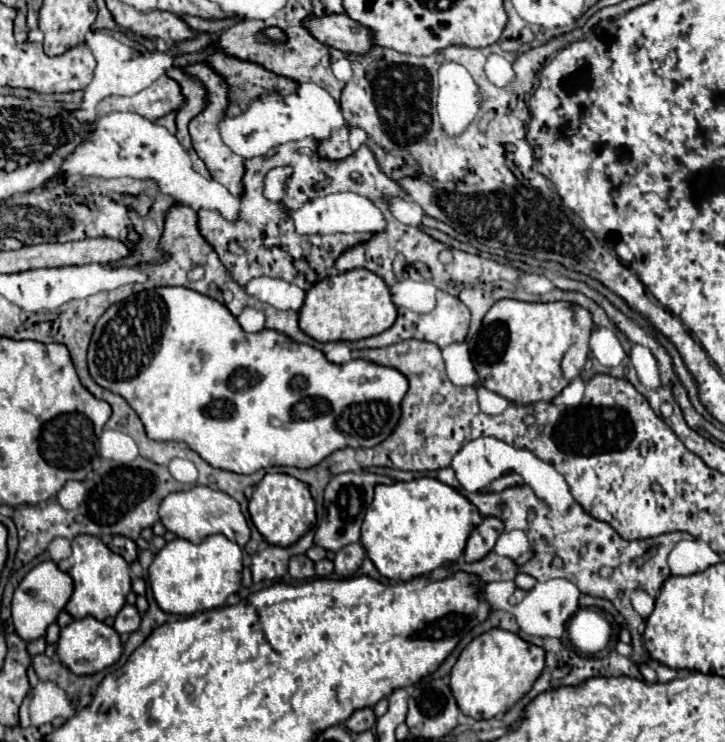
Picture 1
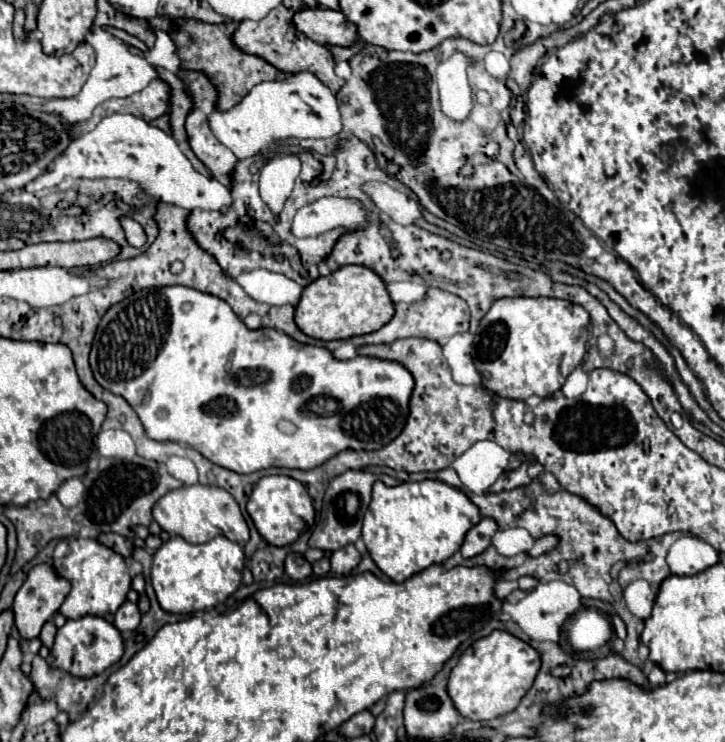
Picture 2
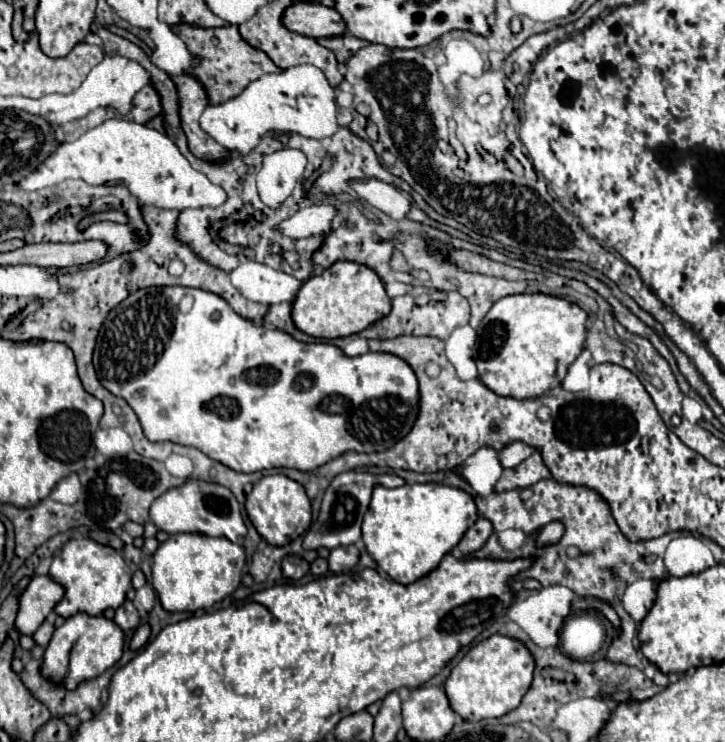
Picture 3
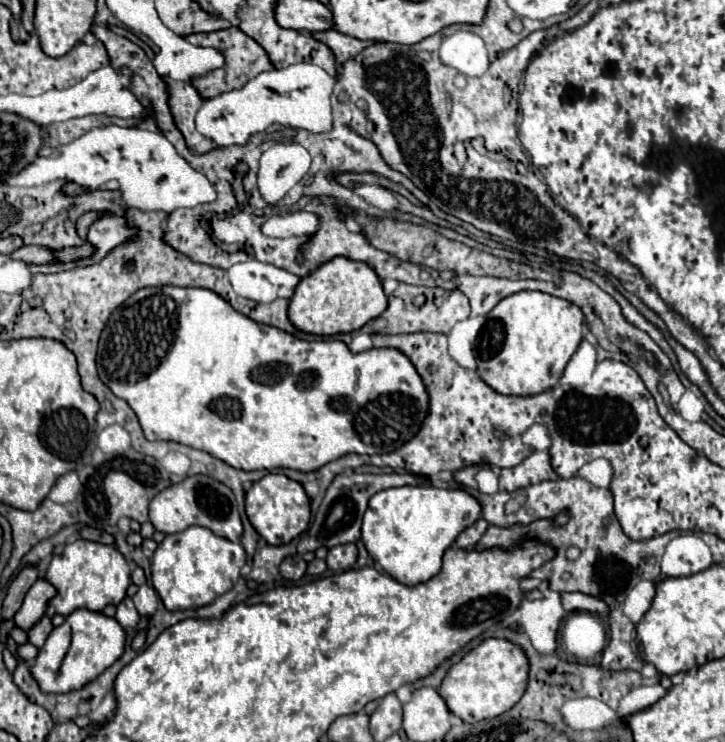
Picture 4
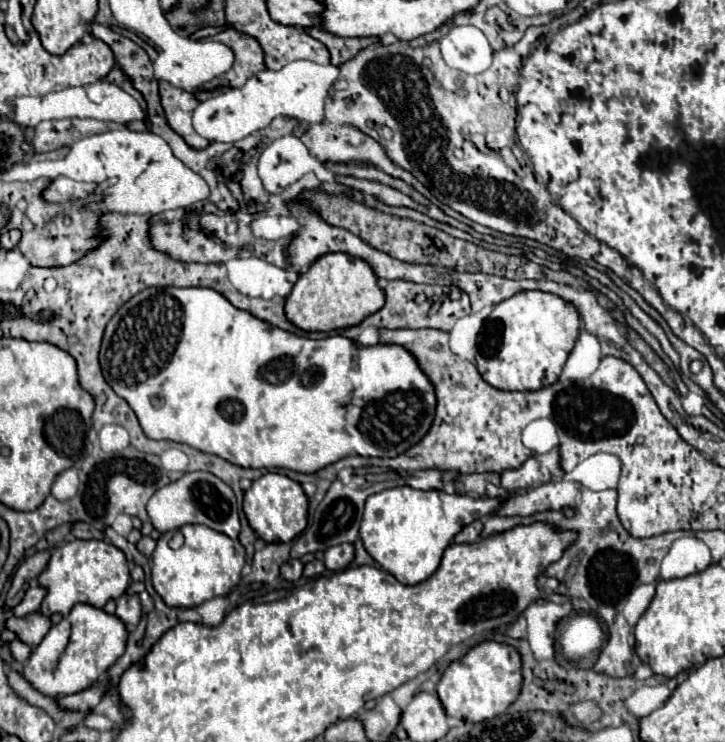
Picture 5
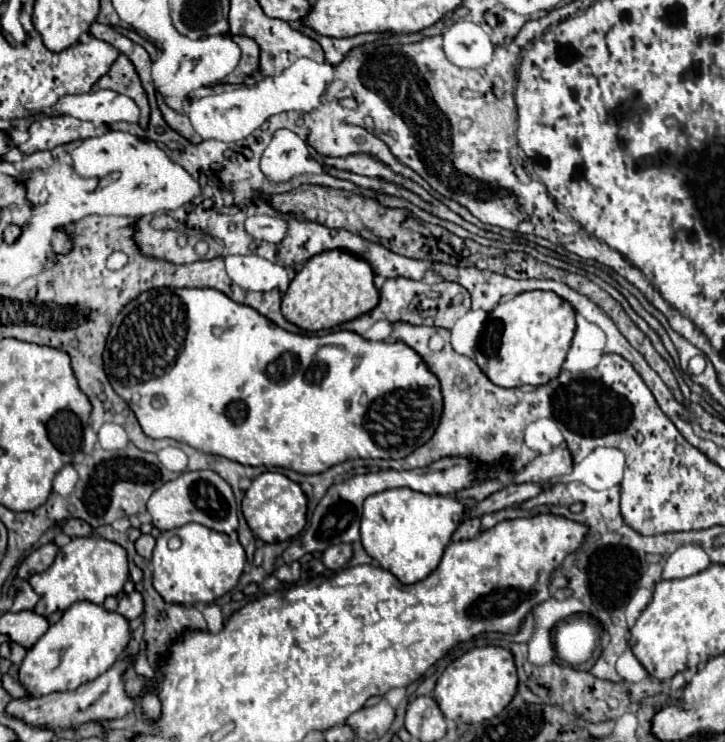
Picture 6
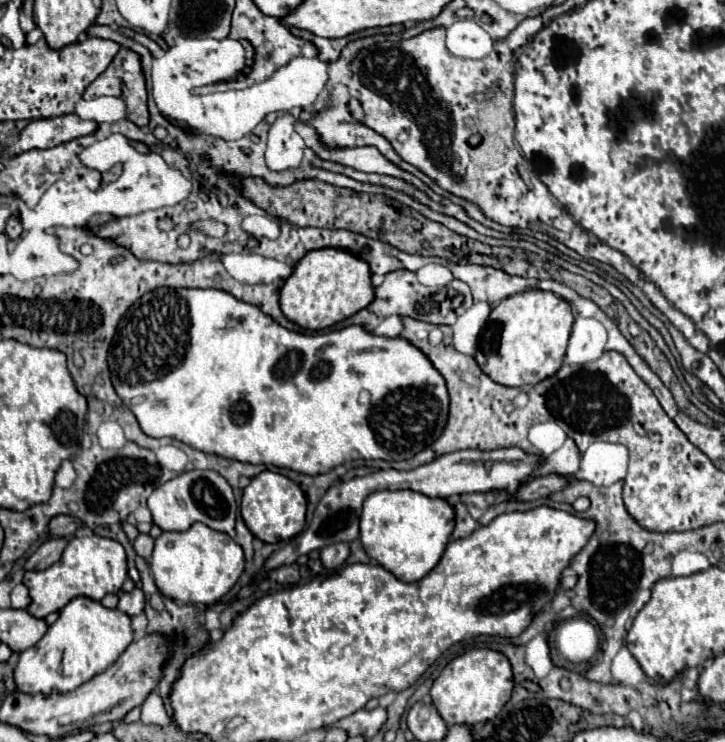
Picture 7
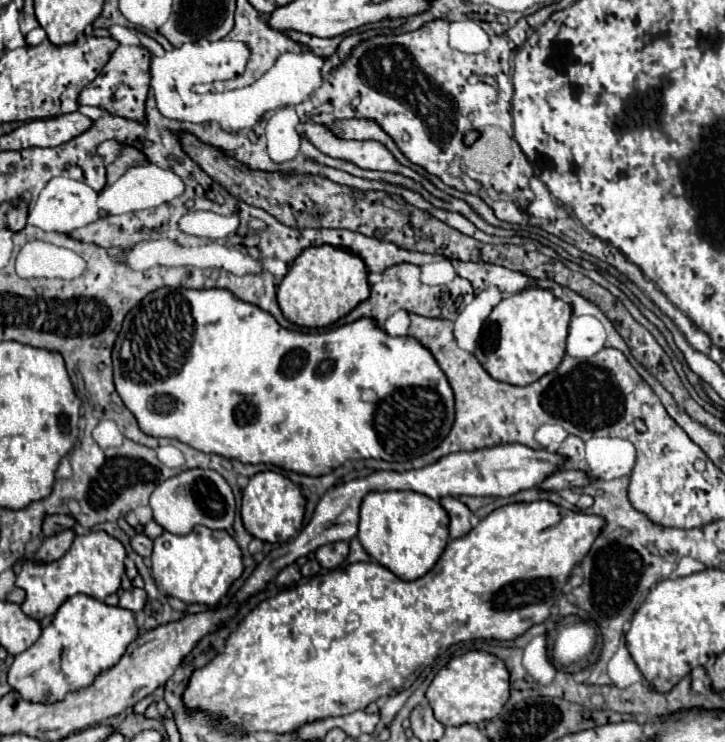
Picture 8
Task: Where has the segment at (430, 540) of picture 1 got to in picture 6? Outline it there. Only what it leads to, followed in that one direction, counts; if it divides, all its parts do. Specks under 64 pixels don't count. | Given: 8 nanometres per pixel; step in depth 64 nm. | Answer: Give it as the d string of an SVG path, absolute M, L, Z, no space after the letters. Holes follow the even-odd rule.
M510 484L500 492L476 502L474 508L466 508L460 500L452 496L428 496L410 488L394 488L372 494L364 502L364 514L360 524L362 544L368 556L378 560L378 564L392 572L402 584L414 584L424 580L428 574L436 570L444 548L448 546L454 530L464 522L468 516L480 518L482 514L498 512L502 508L516 506L528 498L534 498L542 486L536 484Z

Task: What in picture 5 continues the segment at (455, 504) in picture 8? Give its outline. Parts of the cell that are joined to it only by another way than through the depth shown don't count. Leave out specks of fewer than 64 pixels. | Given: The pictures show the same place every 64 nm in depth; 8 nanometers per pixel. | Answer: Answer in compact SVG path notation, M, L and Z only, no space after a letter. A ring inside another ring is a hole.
M474 520L474 522L468 524L460 534L456 534L454 542L456 542L456 544L474 544L474 542L480 538L482 528L484 528L484 522L482 522L482 520Z

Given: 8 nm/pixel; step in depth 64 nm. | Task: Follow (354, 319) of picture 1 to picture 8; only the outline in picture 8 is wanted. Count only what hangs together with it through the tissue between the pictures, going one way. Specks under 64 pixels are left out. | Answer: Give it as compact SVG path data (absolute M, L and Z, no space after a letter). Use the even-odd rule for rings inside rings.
M324 244L306 248L292 262L288 274L278 286L278 304L286 320L304 328L322 328L344 318L356 308L356 304L368 300L368 292L370 284L366 264L348 250Z

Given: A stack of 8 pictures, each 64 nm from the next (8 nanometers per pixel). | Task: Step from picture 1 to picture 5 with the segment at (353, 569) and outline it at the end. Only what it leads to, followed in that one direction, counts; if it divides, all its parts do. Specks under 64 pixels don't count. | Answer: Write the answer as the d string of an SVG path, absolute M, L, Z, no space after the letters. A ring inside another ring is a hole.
M338 544L338 546L332 546L324 552L324 564L332 572L348 568L352 564L352 560L354 560L354 546L352 544Z

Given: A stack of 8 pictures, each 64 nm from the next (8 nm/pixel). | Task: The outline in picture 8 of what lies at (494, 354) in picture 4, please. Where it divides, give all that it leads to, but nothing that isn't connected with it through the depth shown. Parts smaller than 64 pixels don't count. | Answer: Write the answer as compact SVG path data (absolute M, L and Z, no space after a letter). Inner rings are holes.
M522 290L504 298L486 318L478 340L476 358L494 380L514 386L528 386L560 366L560 360L566 354L564 336L568 336L570 318L570 304L556 298L550 290Z

